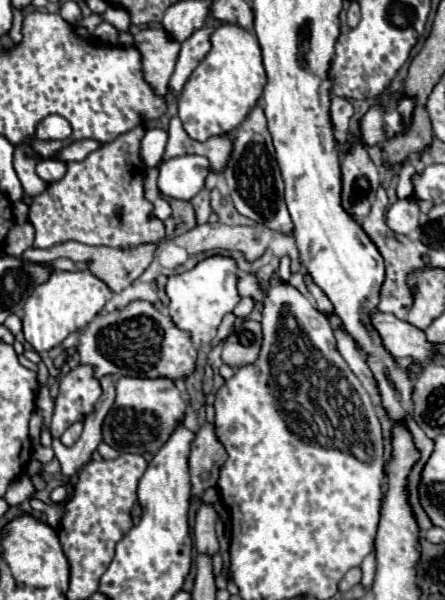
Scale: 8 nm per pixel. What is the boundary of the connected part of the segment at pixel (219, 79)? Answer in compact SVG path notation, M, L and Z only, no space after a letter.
M223 23L211 35L211 51L199 63L199 67L187 79L181 95L179 95L179 119L183 121L183 129L195 141L207 141L215 135L231 135L249 115L249 111L261 99L261 91L265 89L265 67L261 63L261 47L257 37L243 27Z

